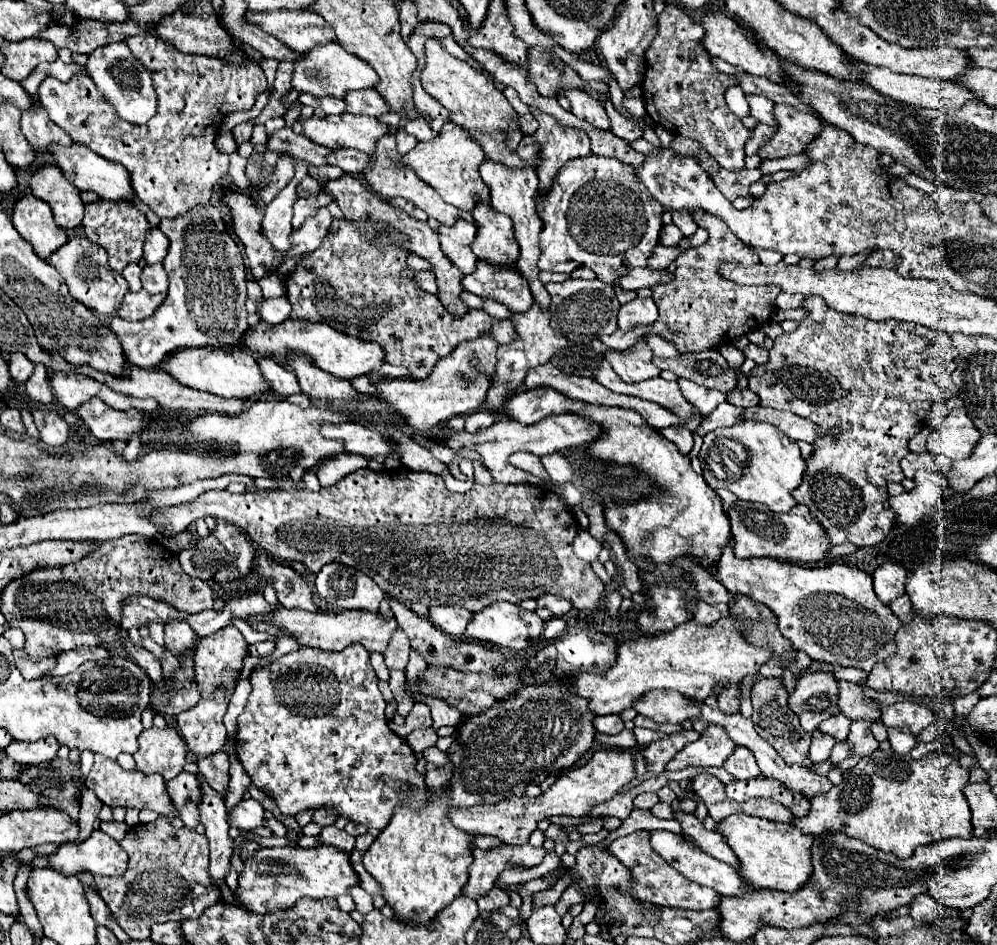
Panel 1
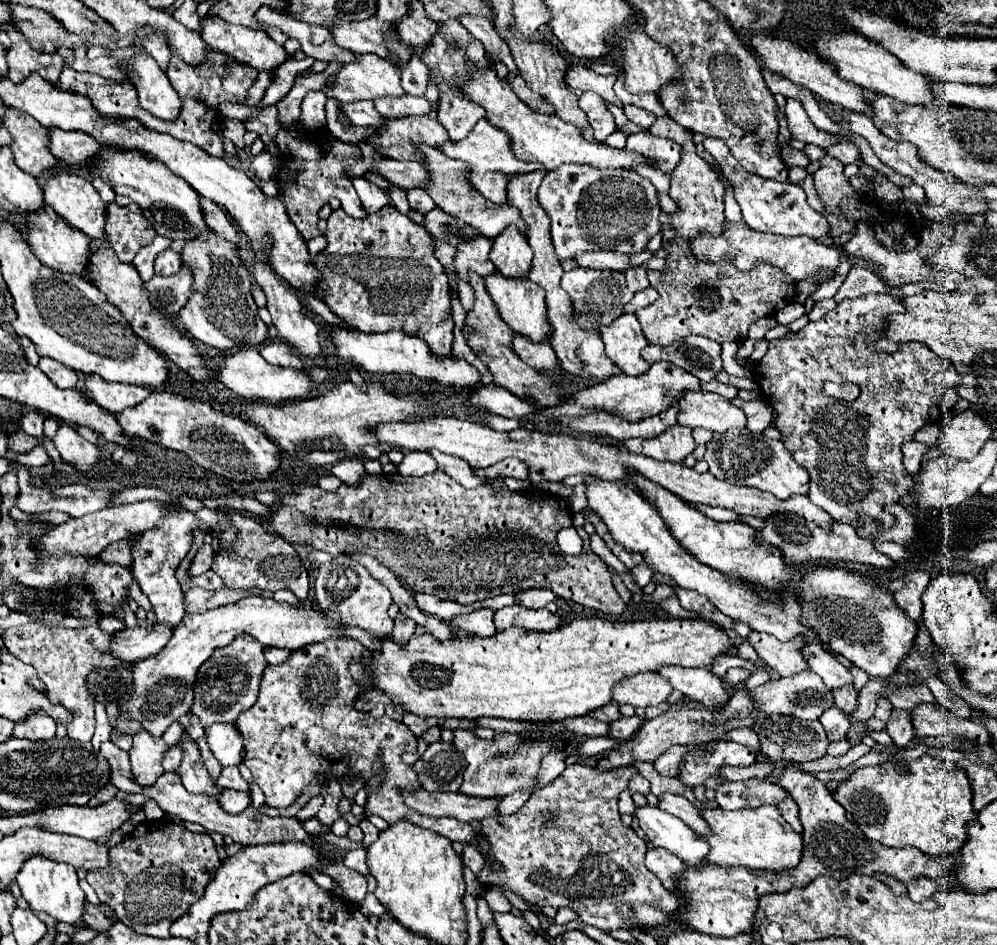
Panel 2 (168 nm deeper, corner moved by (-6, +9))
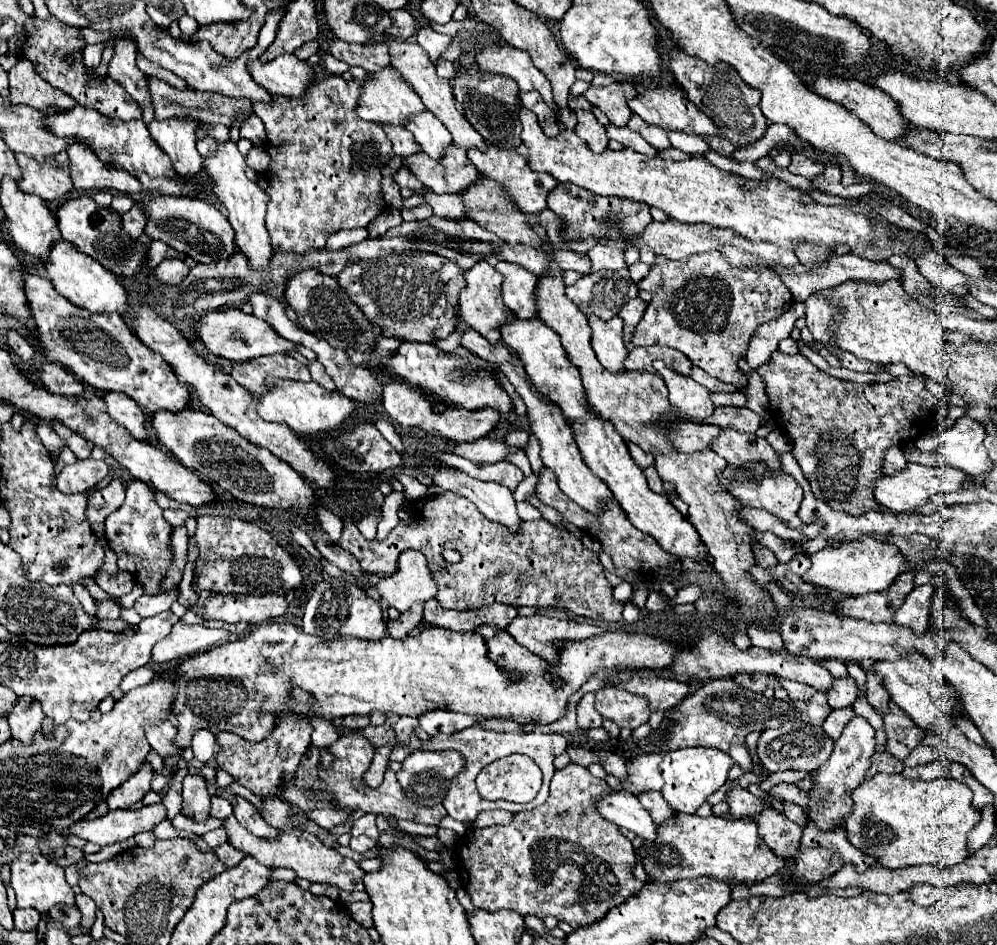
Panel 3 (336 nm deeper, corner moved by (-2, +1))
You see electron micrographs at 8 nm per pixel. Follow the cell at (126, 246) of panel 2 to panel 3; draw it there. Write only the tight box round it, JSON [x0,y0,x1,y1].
[121,204,145,240]

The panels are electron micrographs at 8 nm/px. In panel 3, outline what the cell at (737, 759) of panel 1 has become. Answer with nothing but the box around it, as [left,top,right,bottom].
[661,748,735,814]

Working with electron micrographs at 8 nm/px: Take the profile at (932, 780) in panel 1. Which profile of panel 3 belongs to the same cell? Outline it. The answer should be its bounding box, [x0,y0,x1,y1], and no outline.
[847,772,981,870]

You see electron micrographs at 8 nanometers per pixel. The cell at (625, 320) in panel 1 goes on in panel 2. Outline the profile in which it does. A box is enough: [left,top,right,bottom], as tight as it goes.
[623,288,657,314]

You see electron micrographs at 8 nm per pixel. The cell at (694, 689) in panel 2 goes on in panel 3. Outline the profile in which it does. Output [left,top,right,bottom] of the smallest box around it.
[619,678,693,710]

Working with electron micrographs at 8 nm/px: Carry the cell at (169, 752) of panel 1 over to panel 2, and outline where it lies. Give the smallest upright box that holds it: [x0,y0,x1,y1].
[129,730,167,786]

